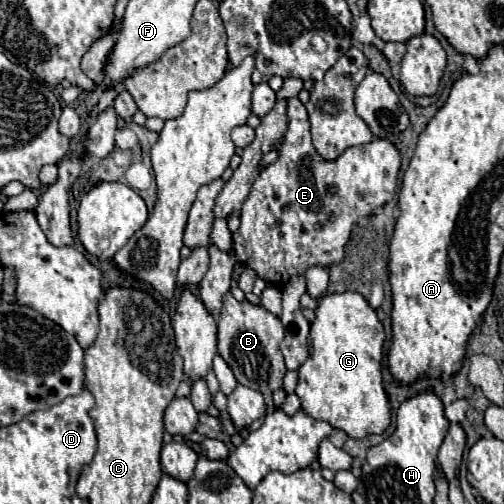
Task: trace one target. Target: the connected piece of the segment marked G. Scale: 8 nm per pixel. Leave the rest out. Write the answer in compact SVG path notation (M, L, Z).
M332 293L332 295L322 297L322 301L320 301L320 305L316 309L316 319L314 319L314 323L310 327L310 357L298 369L300 379L298 379L298 385L296 385L296 395L302 401L302 411L306 415L314 417L314 419L322 419L322 421L330 423L334 429L346 431L346 435L352 437L352 439L364 439L368 435L382 435L386 431L386 427L390 425L390 403L388 403L388 395L386 395L386 391L382 387L382 351L384 351L384 339L386 339L384 327L378 321L376 311L368 305L368 301L360 293Z

